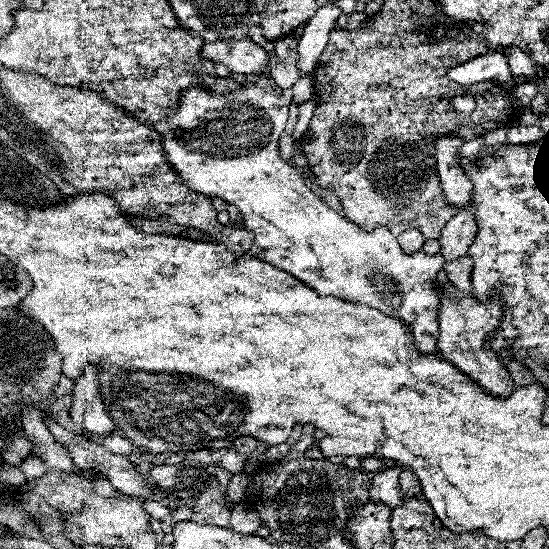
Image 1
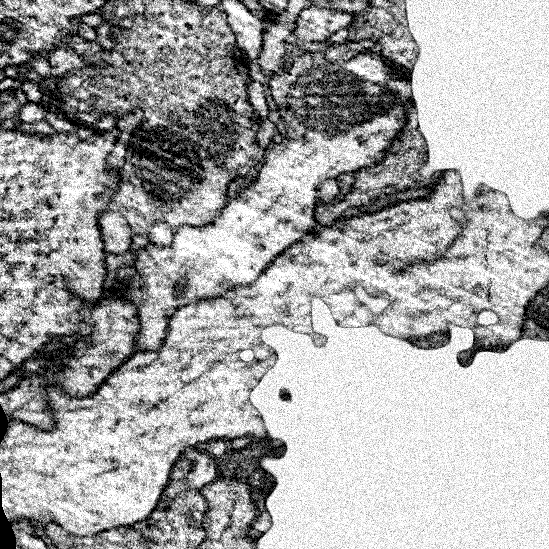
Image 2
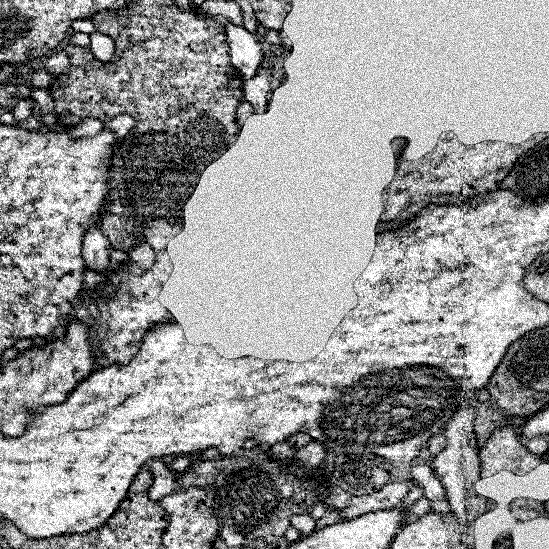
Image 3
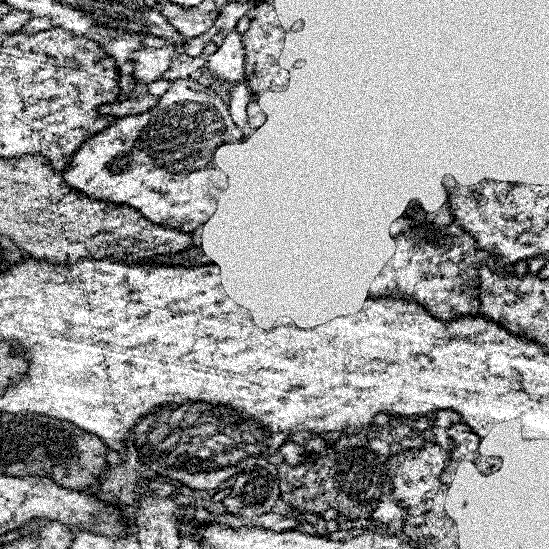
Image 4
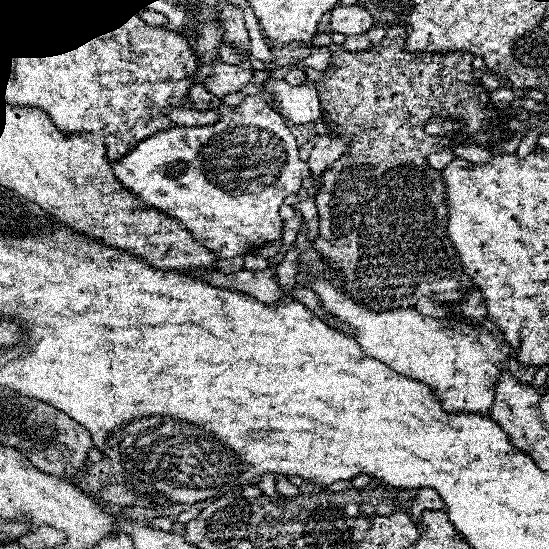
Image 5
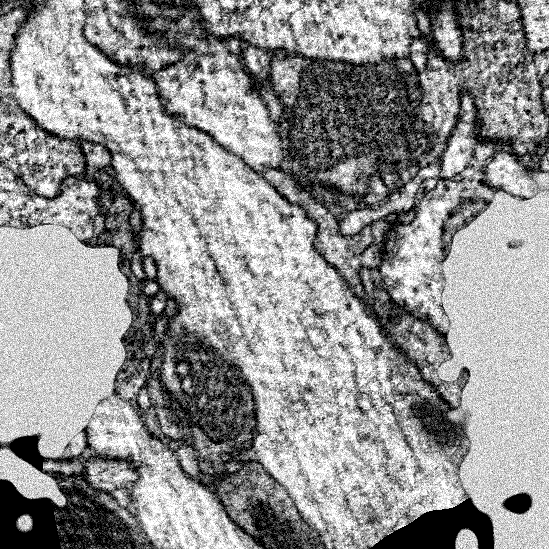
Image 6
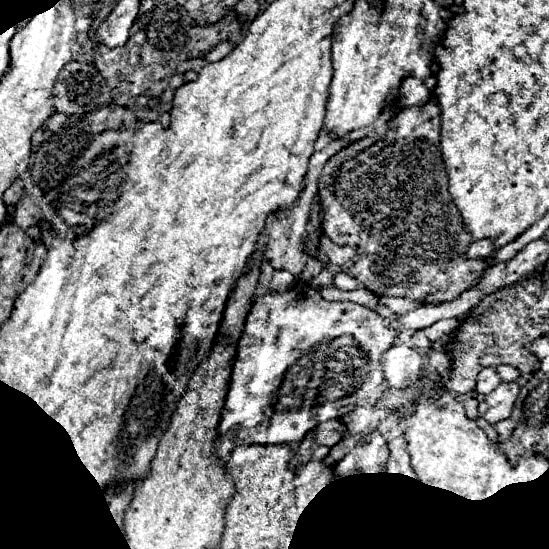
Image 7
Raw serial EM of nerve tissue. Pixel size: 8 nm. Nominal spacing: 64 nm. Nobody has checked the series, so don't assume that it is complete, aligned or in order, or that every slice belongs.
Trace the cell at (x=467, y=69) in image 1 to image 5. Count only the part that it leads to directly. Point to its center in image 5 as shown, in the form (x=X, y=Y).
(x=501, y=98)

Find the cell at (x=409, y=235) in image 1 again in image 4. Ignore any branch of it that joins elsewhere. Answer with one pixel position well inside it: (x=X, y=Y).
(x=395, y=227)

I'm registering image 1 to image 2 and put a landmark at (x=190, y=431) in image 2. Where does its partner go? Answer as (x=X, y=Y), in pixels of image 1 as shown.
(x=395, y=444)

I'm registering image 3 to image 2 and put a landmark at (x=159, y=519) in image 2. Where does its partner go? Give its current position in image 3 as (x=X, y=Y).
(x=115, y=530)

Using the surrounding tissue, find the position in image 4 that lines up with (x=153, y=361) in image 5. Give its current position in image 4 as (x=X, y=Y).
(x=145, y=354)

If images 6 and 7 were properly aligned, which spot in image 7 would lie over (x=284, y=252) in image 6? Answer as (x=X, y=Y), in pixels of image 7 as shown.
(x=251, y=196)

